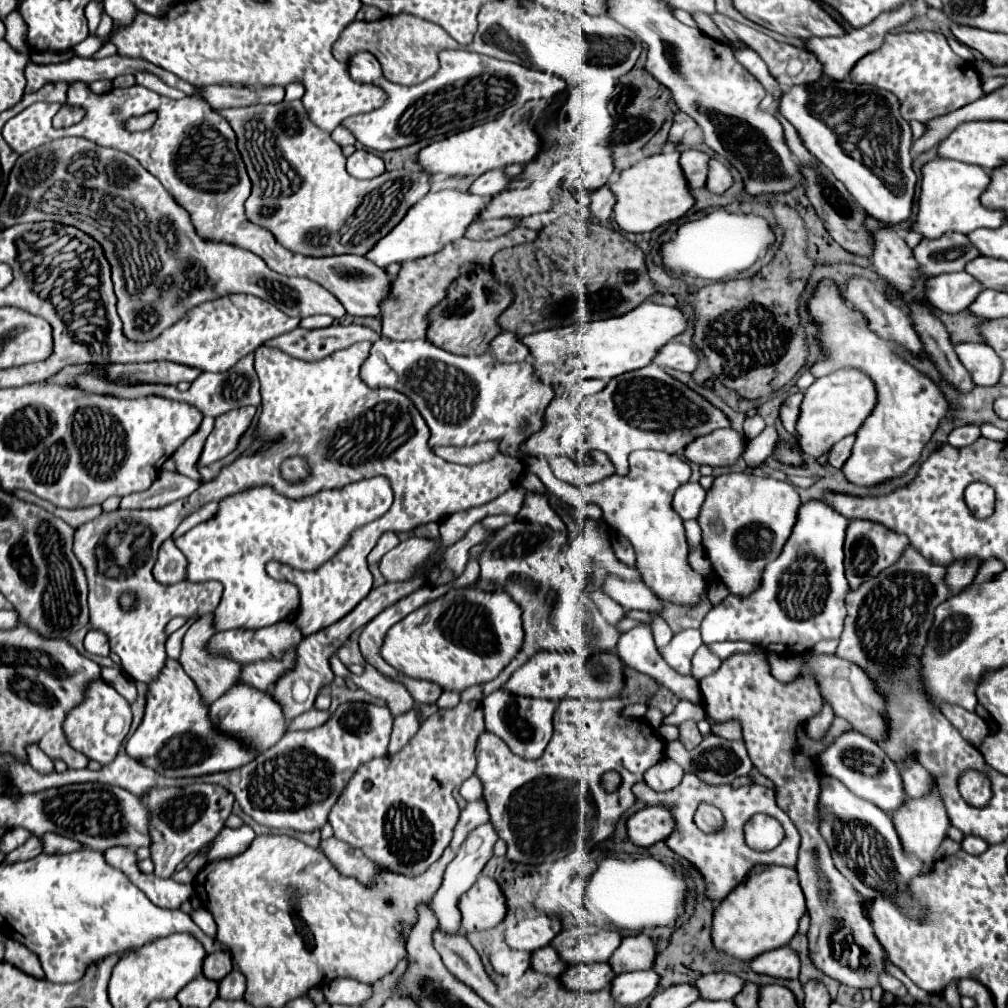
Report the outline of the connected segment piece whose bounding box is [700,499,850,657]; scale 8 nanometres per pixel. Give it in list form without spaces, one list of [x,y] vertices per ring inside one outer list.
[[[810,499],[810,501],[802,503],[800,511],[798,511],[796,527],[792,529],[788,543],[784,545],[780,557],[776,561],[768,563],[768,567],[764,569],[758,591],[754,591],[748,597],[728,595],[722,603],[714,605],[700,625],[702,641],[706,645],[714,643],[714,641],[746,641],[768,653],[792,657],[792,653],[810,651],[818,641],[838,639],[842,633],[844,617],[846,617],[844,595],[850,589],[848,581],[844,577],[844,563],[842,563],[844,561],[842,545],[844,545],[846,527],[848,527],[848,519],[842,517],[840,513],[836,513],[824,501]]]

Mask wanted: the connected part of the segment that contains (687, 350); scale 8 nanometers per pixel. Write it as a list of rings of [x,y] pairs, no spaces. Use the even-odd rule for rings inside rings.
[[[670,341],[664,347],[660,347],[660,351],[656,353],[656,359],[652,359],[652,363],[660,365],[660,367],[672,367],[678,371],[692,373],[698,365],[698,357],[692,347]]]

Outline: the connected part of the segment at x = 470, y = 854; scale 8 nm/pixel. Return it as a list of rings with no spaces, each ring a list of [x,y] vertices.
[[[484,823],[480,827],[476,827],[468,837],[466,841],[460,845],[454,861],[446,867],[446,873],[444,873],[444,881],[440,885],[440,889],[436,891],[434,899],[432,899],[432,907],[438,915],[438,921],[440,921],[440,929],[446,931],[446,933],[458,933],[458,927],[460,927],[460,911],[458,911],[458,899],[464,891],[468,891],[474,881],[478,879],[480,871],[484,869],[484,865],[488,863],[488,859],[492,857],[492,849],[494,849],[494,843],[498,841],[498,835],[496,835],[496,829],[492,827],[492,823]]]

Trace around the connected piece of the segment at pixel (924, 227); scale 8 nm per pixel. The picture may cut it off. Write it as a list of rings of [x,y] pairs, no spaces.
[[[934,159],[922,167],[922,193],[918,197],[918,215],[912,223],[912,231],[920,233],[922,237],[934,239],[948,231],[956,233],[970,233],[980,227],[988,225],[1002,225],[1004,215],[1002,211],[990,211],[980,205],[980,193],[990,183],[990,175],[982,171],[978,165],[968,165],[962,161],[948,161],[948,159]]]

